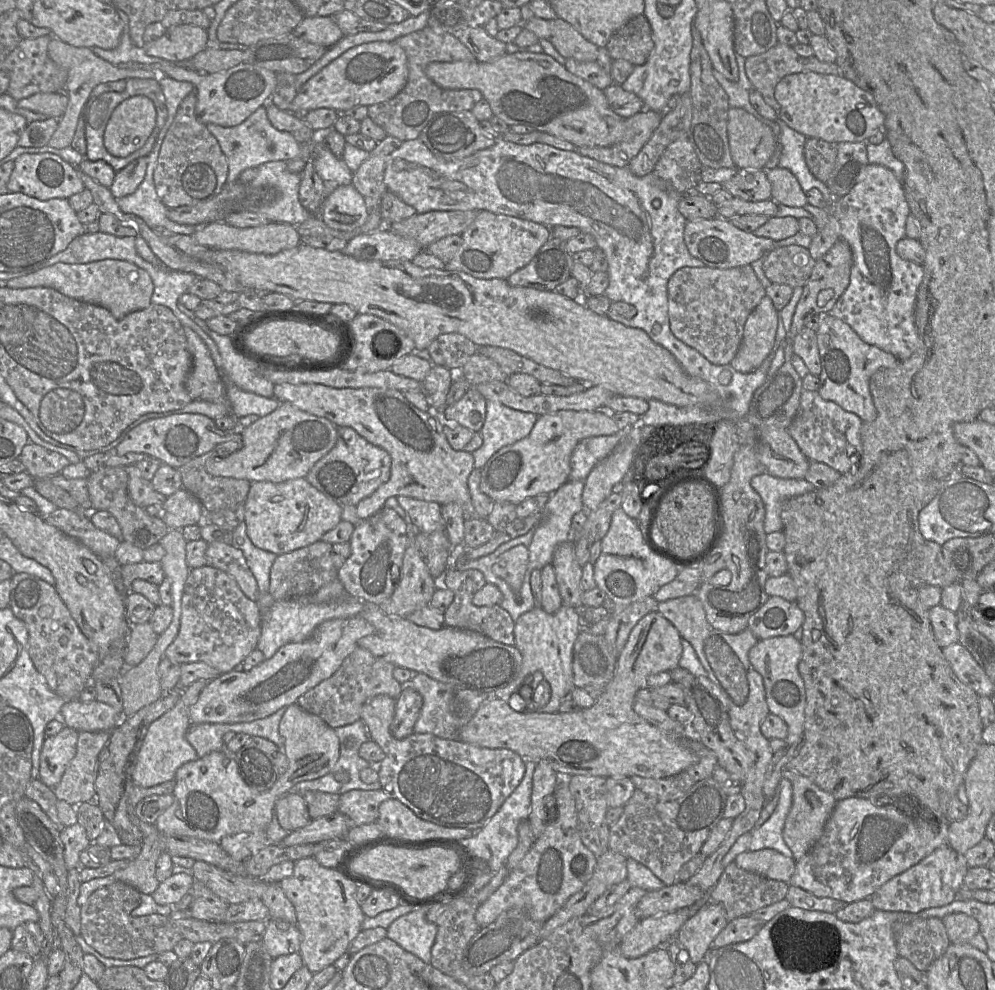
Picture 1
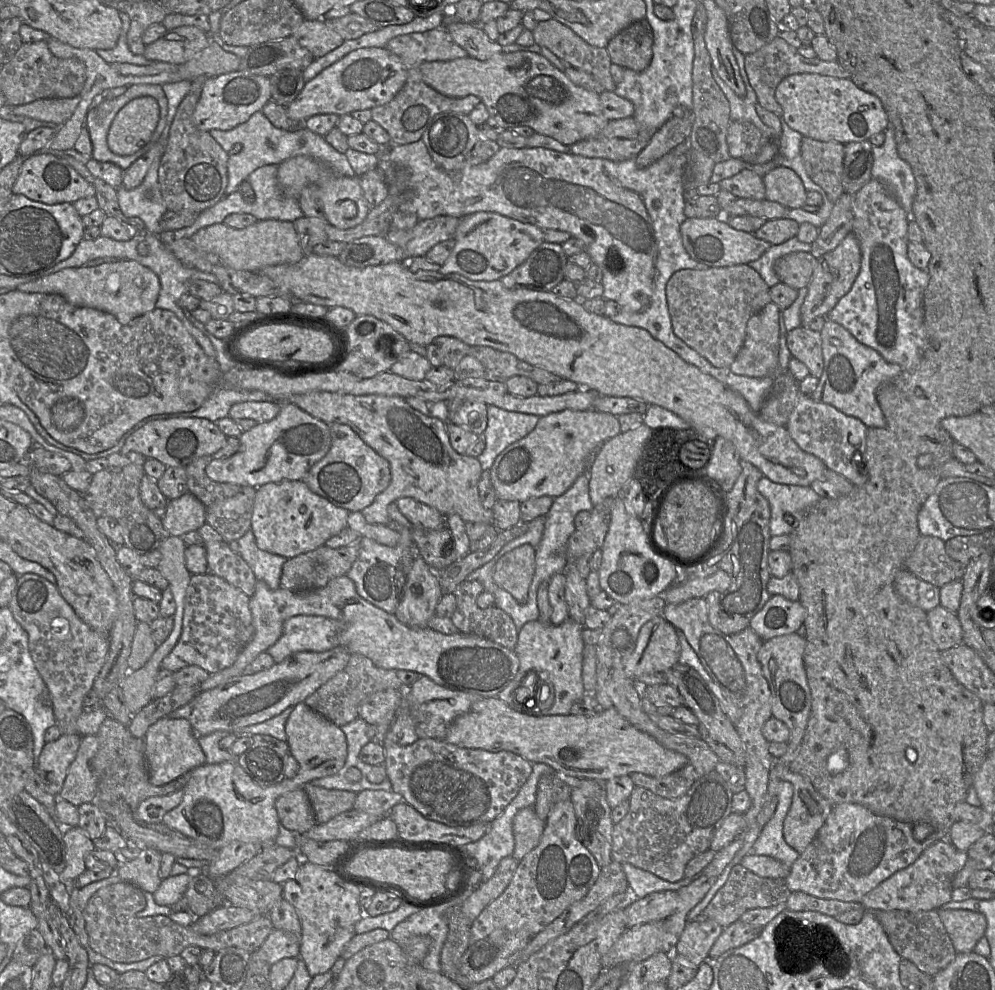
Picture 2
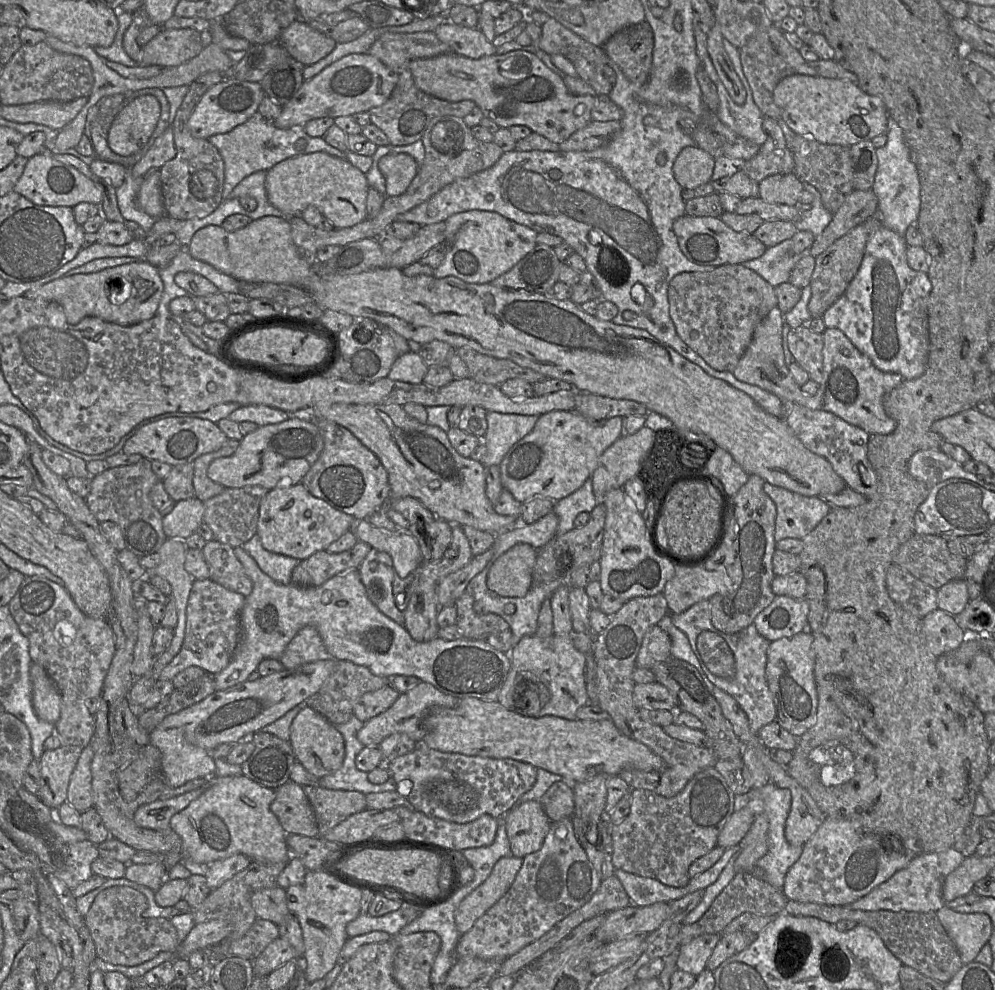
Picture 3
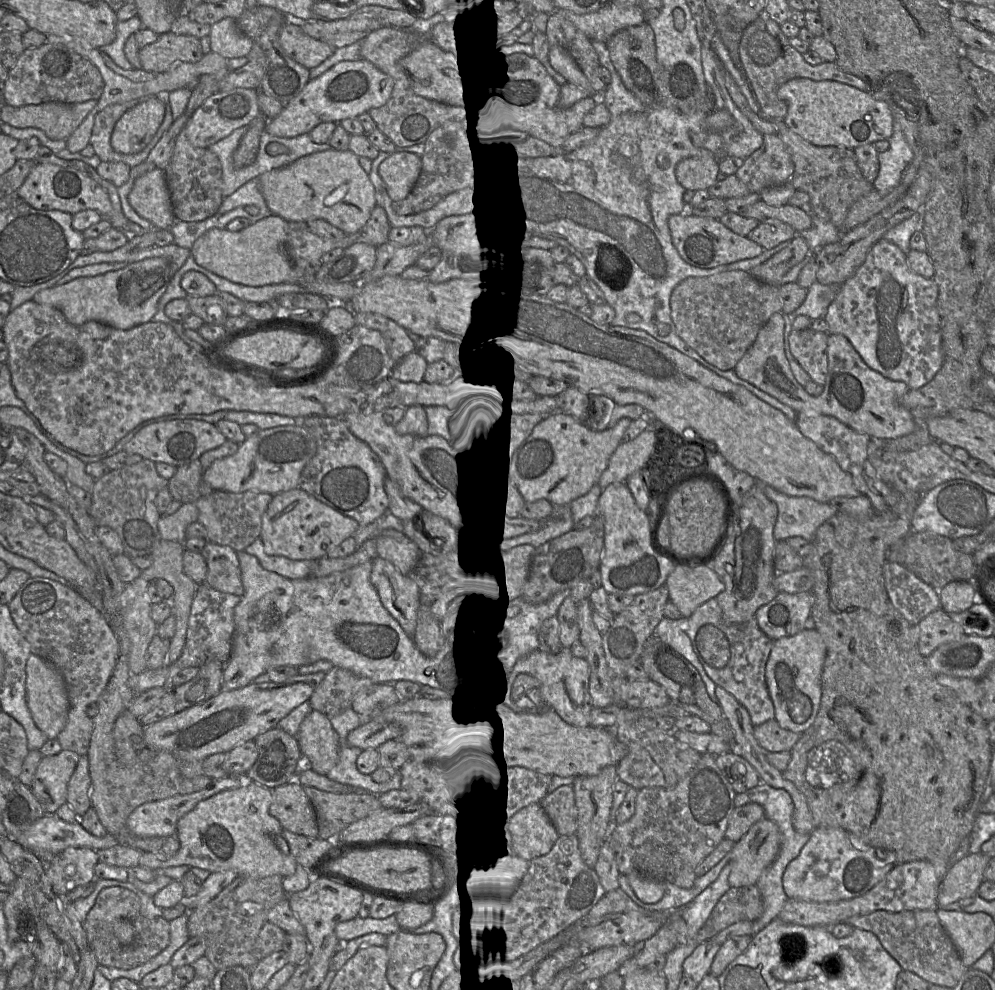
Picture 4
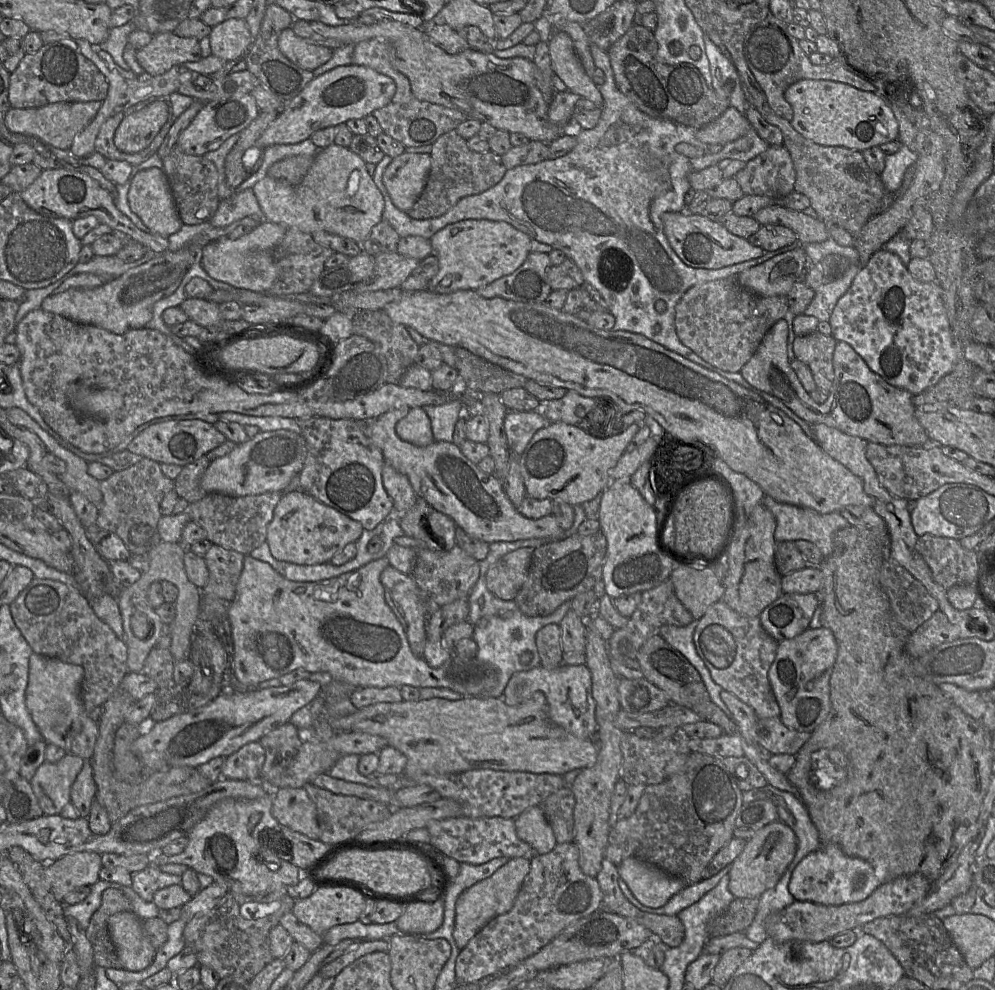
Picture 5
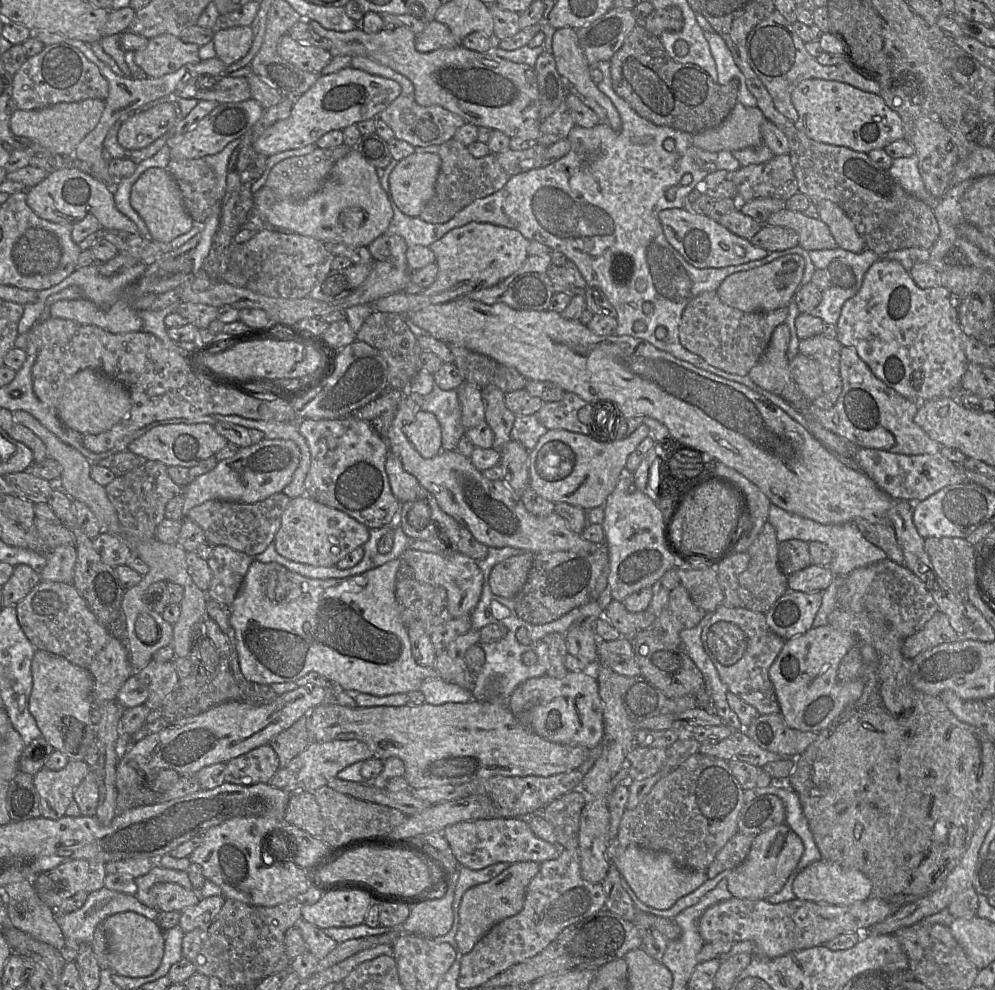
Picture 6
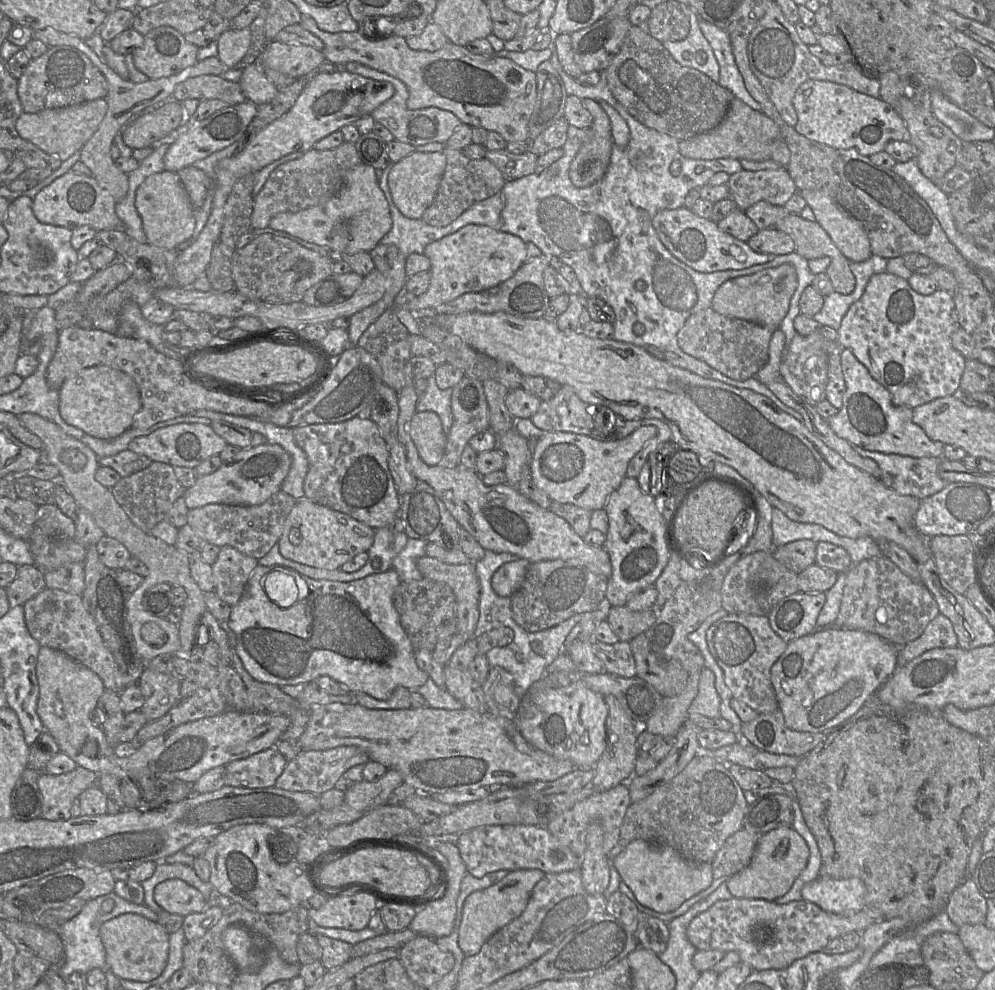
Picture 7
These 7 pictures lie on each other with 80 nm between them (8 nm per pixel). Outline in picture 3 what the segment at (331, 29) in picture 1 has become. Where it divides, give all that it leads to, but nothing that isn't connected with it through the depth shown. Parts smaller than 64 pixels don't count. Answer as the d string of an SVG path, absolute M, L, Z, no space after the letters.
M300 18L281 33L279 42L292 58L304 66L326 57L337 45L332 38L314 30L309 22Z

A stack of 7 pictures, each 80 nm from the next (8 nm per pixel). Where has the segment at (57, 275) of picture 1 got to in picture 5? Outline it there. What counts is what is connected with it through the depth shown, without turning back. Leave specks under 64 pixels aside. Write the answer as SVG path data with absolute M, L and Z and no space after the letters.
M186 246L174 252L165 251L100 286L73 288L49 295L43 300L41 309L77 323L95 325L115 334L146 327L152 319L154 304L164 297L169 286L182 280L186 271L196 261L197 250L200 249Z

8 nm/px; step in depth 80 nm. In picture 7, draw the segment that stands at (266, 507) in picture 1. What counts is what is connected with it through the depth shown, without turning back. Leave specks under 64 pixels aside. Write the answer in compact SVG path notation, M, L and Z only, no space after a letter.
M304 497L297 500L290 511L277 543L284 558L315 568L337 570L357 554L369 550L375 531L346 513Z

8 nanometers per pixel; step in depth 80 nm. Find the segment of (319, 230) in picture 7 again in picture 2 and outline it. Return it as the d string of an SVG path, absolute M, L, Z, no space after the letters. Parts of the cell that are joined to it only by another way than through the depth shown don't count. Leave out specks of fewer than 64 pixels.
M296 156L278 165L277 179L280 187L290 196L299 197L302 189L310 184L319 185L325 218L338 229L349 229L361 224L367 217L370 207L360 184L360 176L342 176L310 156Z

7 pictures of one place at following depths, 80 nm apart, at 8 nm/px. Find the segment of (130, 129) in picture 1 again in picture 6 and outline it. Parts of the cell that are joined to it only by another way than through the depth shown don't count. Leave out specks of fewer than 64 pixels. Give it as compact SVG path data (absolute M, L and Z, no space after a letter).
M174 97L146 111L128 114L117 133L118 143L126 149L143 149L171 130L179 119Z

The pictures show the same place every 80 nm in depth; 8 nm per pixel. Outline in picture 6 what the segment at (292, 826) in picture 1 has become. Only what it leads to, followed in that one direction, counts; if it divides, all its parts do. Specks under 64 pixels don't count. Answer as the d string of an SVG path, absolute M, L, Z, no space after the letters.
M296 791L290 794L283 819L308 832L313 837L322 838L324 820L321 815L320 806L313 793Z

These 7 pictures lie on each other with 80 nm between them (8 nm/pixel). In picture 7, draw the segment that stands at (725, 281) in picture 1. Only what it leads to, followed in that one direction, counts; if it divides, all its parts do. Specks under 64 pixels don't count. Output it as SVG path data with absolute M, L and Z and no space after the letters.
M712 307L689 316L677 334L679 347L688 355L706 362L737 381L755 377L768 359L768 348L775 329L715 312Z

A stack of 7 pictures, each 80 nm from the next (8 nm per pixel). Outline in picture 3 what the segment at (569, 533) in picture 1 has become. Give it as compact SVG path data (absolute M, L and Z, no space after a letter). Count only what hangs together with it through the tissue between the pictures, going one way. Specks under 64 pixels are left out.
M588 478L585 483L572 494L565 498L554 501L553 512L559 519L557 535L565 534L574 528L574 520L581 512L594 509L599 499L593 492L592 479Z

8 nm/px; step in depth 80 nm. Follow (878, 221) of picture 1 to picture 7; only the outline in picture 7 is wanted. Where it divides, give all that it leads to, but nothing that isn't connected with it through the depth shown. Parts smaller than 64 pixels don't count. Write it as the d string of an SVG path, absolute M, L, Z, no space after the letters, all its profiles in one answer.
M885 271L883 273L873 275L869 279L861 298L851 305L843 317L841 325L837 331L837 342L842 346L842 348L851 350L855 357L868 369L870 375L890 392L894 404L914 409L938 398L958 395L960 391L960 381L966 362L966 358L953 348L951 342L951 336L958 327L960 326L957 321L956 307L952 293L946 290L937 289L930 295L921 295L911 288L907 280Z

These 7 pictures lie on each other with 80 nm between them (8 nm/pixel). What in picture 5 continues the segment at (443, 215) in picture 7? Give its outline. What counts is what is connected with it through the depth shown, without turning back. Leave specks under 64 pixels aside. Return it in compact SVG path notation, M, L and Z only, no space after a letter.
M455 129L441 135L432 144L430 156L431 169L425 188L413 207L406 212L408 216L417 220L436 218L445 214L460 199L480 194L499 183L507 171L501 156L490 150L485 153L472 151L467 140Z

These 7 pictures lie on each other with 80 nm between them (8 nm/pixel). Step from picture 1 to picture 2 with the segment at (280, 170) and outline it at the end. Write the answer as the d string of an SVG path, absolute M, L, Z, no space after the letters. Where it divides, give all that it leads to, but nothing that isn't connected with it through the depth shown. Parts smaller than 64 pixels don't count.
M270 164L257 168L247 181L254 191L254 200L250 200L249 214L258 221L275 219L294 222L304 216L299 197L290 196L280 187L278 165Z

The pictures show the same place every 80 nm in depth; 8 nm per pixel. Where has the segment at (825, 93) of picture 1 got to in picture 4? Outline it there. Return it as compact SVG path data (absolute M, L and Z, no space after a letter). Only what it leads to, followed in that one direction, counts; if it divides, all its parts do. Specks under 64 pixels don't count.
M795 78L782 84L777 96L788 106L785 124L797 135L816 146L835 146L856 149L880 140L887 140L893 133L893 116L888 104L850 85L836 81L813 81L807 78Z

